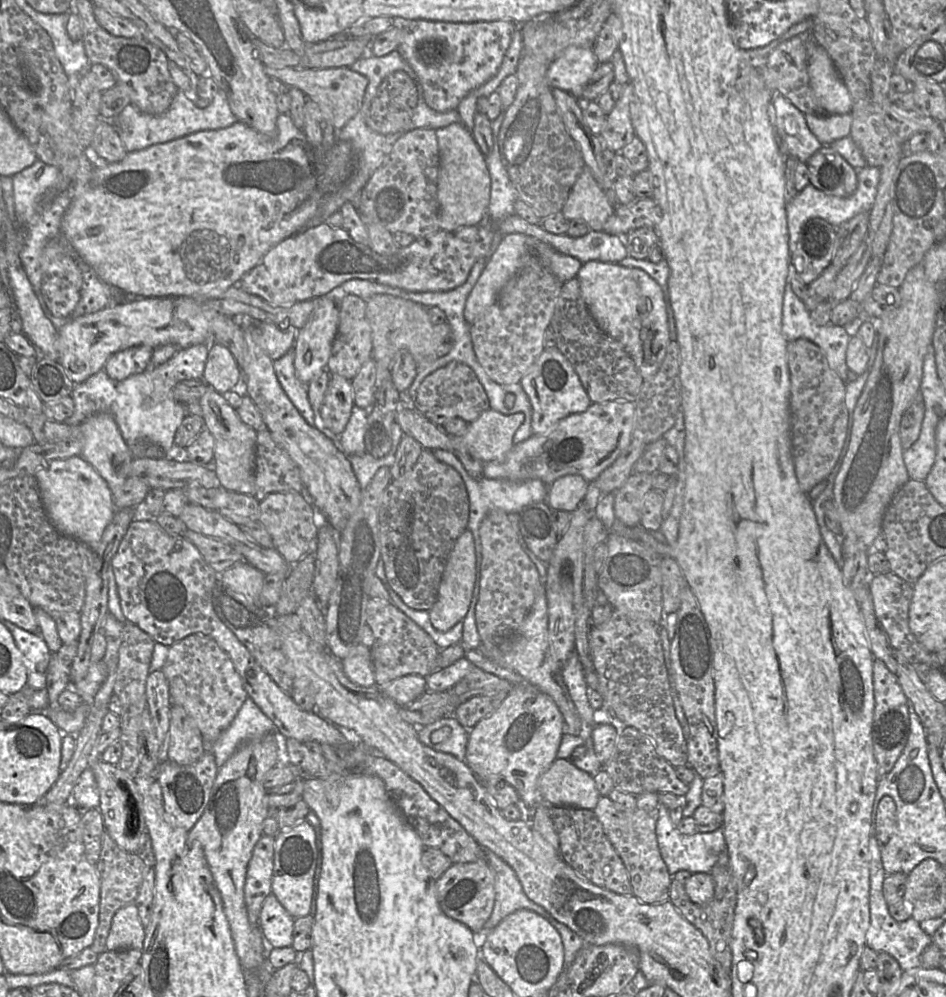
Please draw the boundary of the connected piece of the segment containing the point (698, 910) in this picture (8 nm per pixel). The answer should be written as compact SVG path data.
M726 849L721 853L710 871L715 884L714 897L711 901L705 904L697 904L688 897L685 892L685 883L690 874L682 872L682 870L672 874L668 900L688 922L702 932L709 942L713 957L723 966L726 972L730 972L732 963L730 941L737 902L737 887Z

